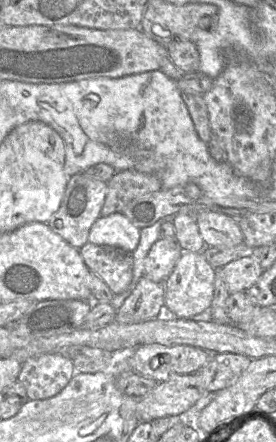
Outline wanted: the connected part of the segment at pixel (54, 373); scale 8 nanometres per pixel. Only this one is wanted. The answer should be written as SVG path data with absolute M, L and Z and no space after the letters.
M50 352L23 362L18 382L25 387L29 400L43 400L57 395L75 373L72 359Z

